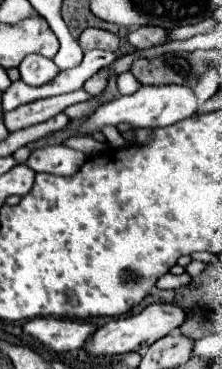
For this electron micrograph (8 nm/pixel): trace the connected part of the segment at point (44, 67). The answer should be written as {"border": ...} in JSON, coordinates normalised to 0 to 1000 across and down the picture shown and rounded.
{"border":[[[171,146],[117,152],[81,190],[99,201],[99,217],[126,233],[198,233],[207,222],[234,222],[270,201],[261,179],[225,157],[198,157]]]}

